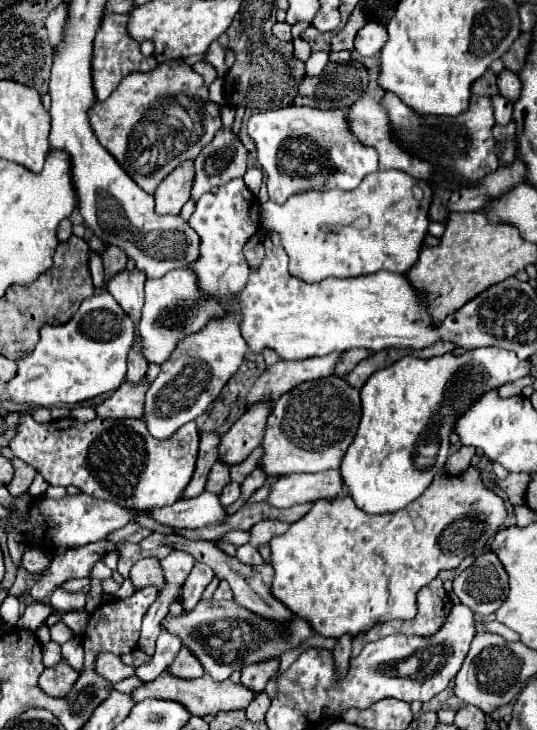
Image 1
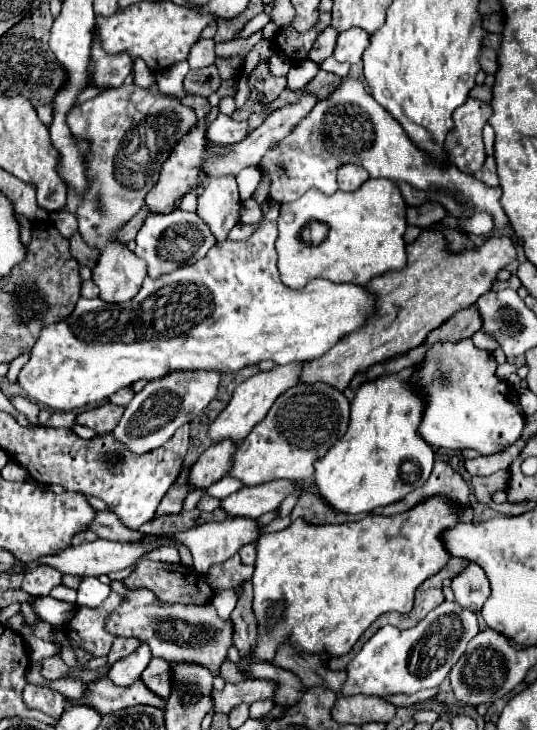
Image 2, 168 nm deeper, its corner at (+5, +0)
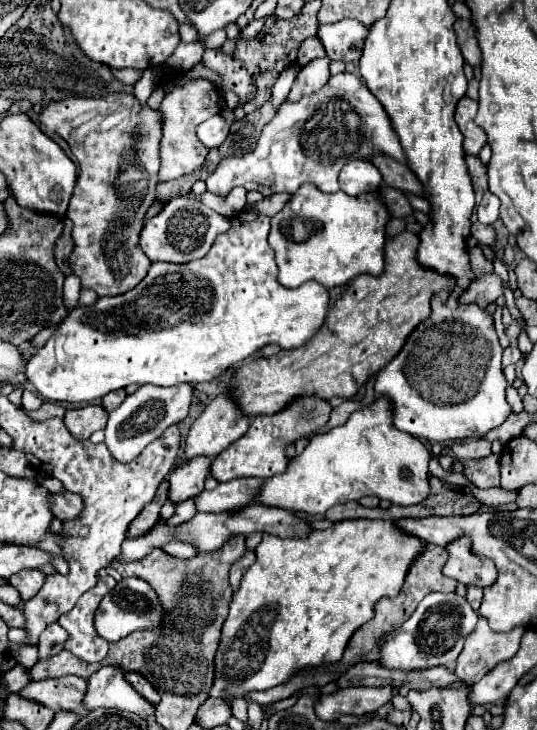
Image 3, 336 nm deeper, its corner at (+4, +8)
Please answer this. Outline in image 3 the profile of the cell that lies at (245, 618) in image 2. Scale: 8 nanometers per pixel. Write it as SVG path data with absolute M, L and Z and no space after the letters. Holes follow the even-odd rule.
M247 549L245 555L231 567L231 587L233 587L233 591L237 591L243 573L245 573L253 563L255 563L255 553L253 553L251 549Z

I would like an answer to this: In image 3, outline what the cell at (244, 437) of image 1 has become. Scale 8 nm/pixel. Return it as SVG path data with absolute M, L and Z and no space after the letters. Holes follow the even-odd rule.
M195 457L183 465L179 465L169 475L169 499L173 503L181 503L185 499L195 497L203 491L203 483L209 477L211 459L209 457Z

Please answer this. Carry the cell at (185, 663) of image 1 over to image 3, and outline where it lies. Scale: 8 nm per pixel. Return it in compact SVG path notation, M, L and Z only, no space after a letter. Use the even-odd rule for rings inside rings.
M127 673L127 683L131 683L131 687L135 687L135 691L139 691L139 695L143 695L151 705L157 705L159 703L159 699L161 699L159 693L139 673Z

